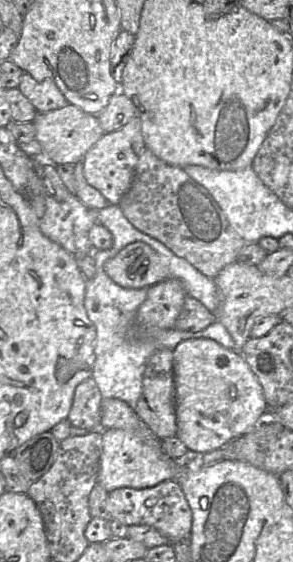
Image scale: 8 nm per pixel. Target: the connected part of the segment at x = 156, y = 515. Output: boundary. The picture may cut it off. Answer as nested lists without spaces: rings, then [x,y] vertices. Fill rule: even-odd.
[[[166,480],[154,487],[144,489],[118,488],[108,494],[108,511],[114,520],[132,525],[149,525],[166,536],[169,543],[175,544],[190,538],[192,511],[180,484],[175,480]]]

